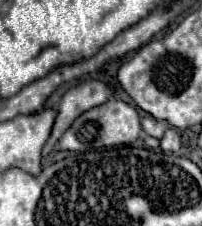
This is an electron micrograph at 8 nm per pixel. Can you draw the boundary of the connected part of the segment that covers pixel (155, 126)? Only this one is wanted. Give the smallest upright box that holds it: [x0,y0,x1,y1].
[141,116,169,138]

